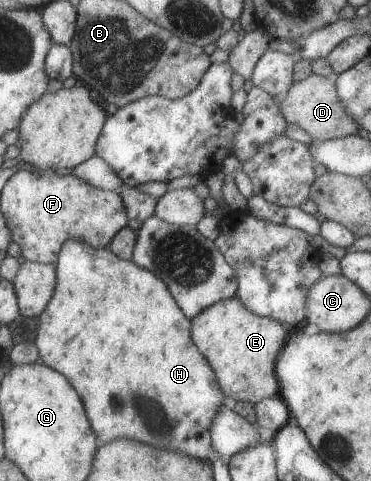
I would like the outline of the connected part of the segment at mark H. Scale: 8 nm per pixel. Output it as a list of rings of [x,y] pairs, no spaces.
[[[71,238],[63,243],[58,255],[56,276],[55,293],[40,315],[39,330],[34,342],[40,353],[40,361],[65,375],[69,383],[75,388],[75,391],[81,396],[89,423],[92,425],[99,443],[106,444],[113,441],[113,439],[117,439],[117,437],[127,437],[127,439],[135,439],[139,443],[153,445],[157,449],[179,452],[190,458],[193,457],[193,459],[198,459],[206,464],[211,463],[212,465],[213,461],[218,457],[218,451],[213,447],[210,427],[220,407],[225,404],[231,404],[230,399],[224,394],[213,368],[199,351],[191,337],[191,320],[187,319],[183,311],[177,307],[175,298],[171,295],[165,283],[154,273],[139,267],[135,262],[119,259],[117,255],[107,248],[97,249]]]

